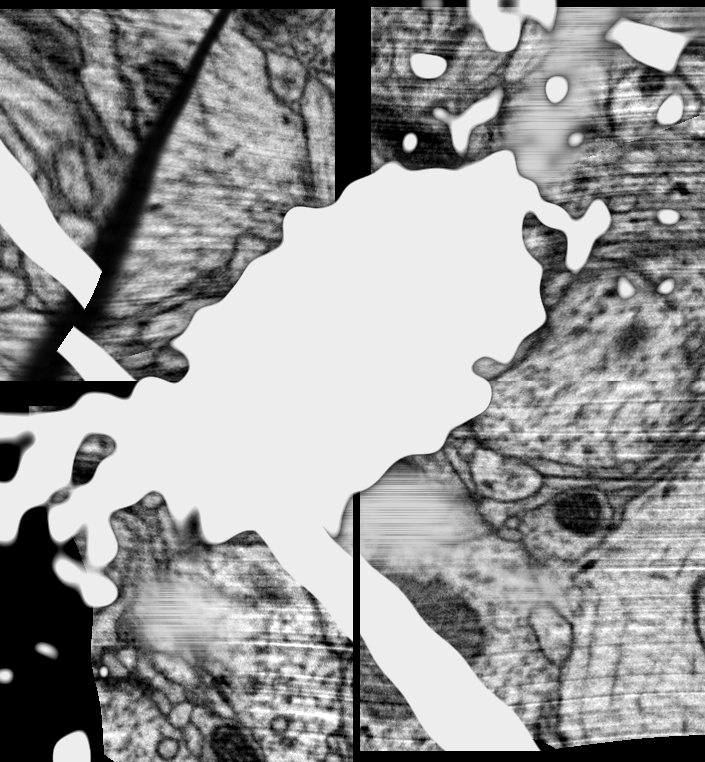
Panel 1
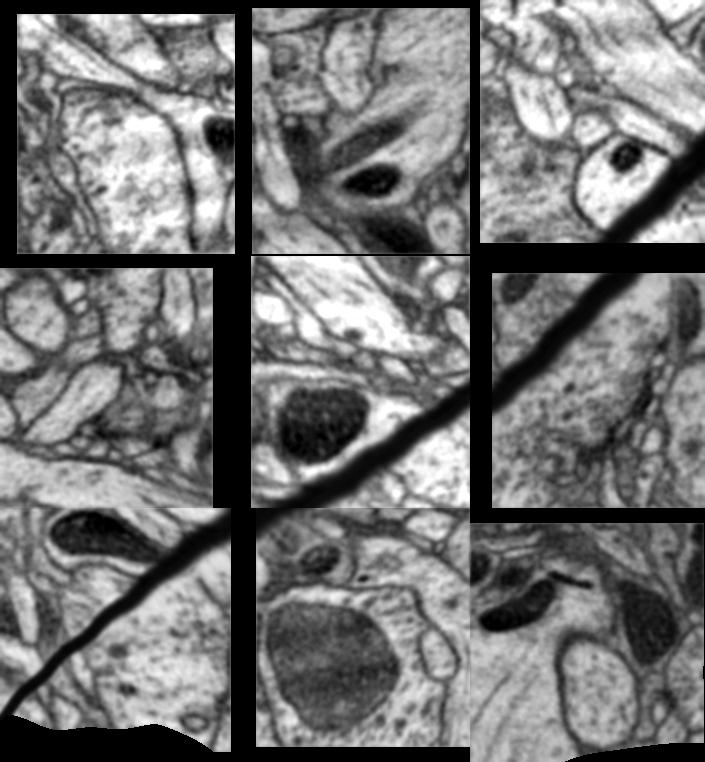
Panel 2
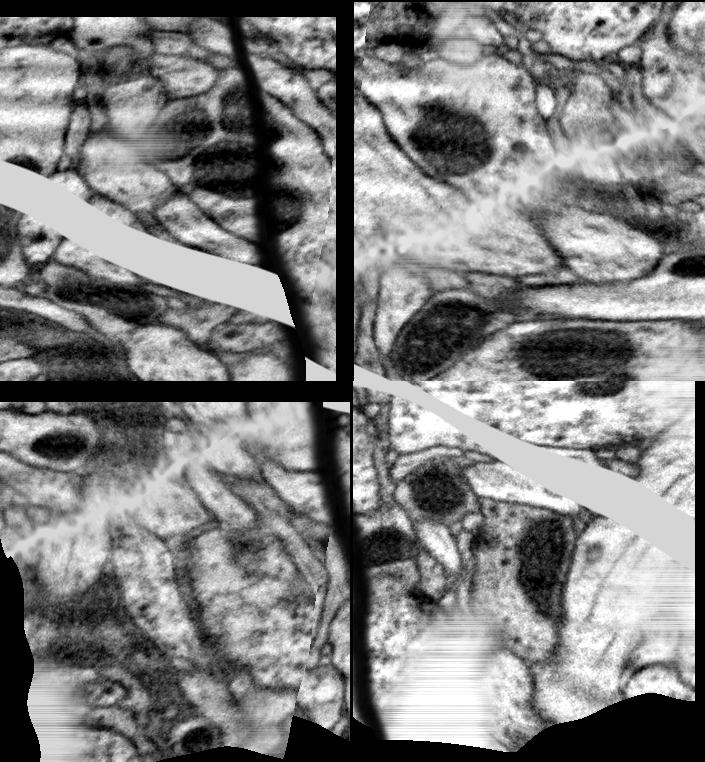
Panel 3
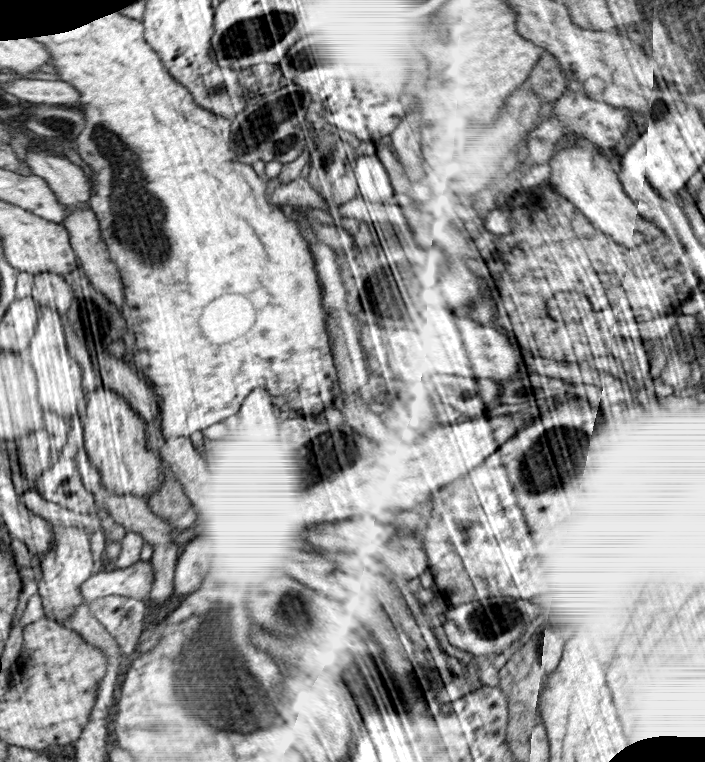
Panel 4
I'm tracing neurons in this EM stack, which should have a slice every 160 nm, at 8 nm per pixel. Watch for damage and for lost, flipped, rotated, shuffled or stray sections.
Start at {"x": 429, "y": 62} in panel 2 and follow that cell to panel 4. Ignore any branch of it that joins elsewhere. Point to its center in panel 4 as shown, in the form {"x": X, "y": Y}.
{"x": 487, "y": 55}

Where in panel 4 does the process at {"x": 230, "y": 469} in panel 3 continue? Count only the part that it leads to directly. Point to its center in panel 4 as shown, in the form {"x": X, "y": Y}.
{"x": 136, "y": 579}

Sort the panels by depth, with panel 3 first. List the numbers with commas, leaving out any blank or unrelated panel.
3, 4, 1, 2

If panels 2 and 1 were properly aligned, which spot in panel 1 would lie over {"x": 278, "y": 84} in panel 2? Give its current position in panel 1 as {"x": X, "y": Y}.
{"x": 327, "y": 31}

